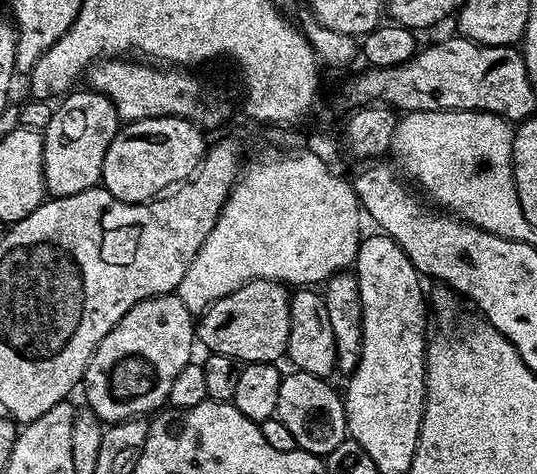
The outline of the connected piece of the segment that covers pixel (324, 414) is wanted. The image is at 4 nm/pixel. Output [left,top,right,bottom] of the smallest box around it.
[275,369,348,457]

